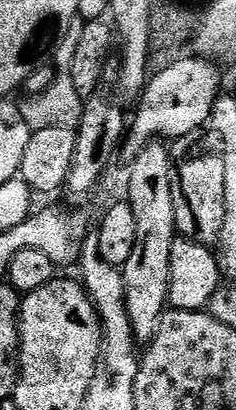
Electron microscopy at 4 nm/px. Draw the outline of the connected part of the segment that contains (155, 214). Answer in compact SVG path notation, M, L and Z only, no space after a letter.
M151 140L135 156L130 165L130 195L128 201L136 215L136 248L120 268L124 280L124 296L134 337L139 343L149 343L158 322L168 309L170 300L170 264L172 244L176 237L176 208L172 208L170 179L171 151L162 140Z

